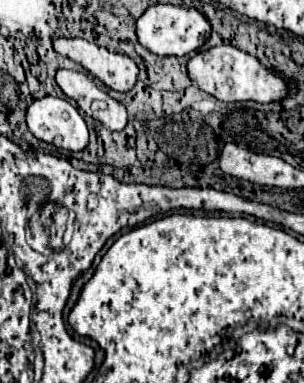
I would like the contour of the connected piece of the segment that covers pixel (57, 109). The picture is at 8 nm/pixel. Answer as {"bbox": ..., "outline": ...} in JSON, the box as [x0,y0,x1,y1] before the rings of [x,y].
{"bbox":[27,95,89,153],"outline":[[[51,95],[35,99],[27,109],[27,127],[37,139],[73,153],[89,143],[87,123],[67,99]]]}

